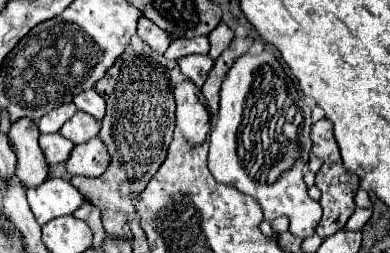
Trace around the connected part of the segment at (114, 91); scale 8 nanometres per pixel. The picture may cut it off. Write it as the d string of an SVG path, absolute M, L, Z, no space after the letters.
M124 53L94 85L106 101L106 115L98 137L104 141L112 161L104 175L98 178L72 177L72 185L84 193L96 207L102 209L102 223L108 235L130 237L126 231L128 215L134 213L132 193L140 193L148 179L158 171L166 159L168 145L174 131L174 87L170 83L168 69L146 55Z

